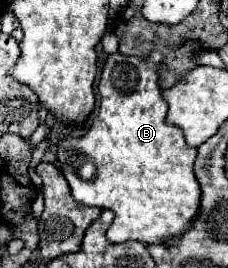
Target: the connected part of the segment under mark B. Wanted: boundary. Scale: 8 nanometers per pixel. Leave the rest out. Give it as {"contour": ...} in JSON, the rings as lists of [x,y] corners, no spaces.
{"contour":[[[152,53],[146,61],[126,55],[110,55],[104,63],[100,77],[100,107],[92,127],[82,137],[68,137],[58,145],[58,167],[70,183],[72,197],[90,207],[112,209],[116,213],[114,223],[106,237],[112,243],[140,241],[146,245],[166,243],[168,239],[180,239],[200,209],[200,185],[194,175],[194,161],[198,151],[188,147],[178,127],[166,123],[166,101],[160,95],[156,67],[162,63],[160,53]]]}

